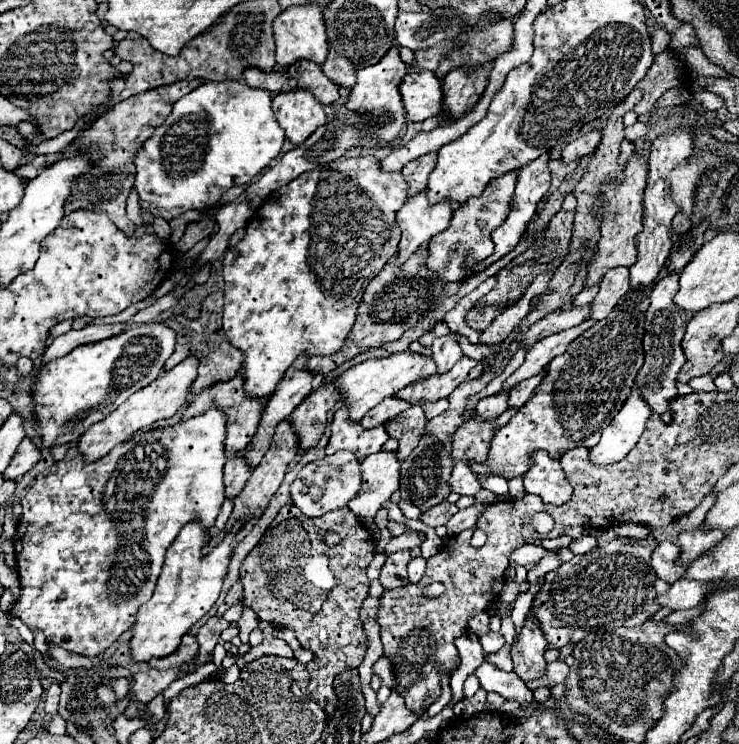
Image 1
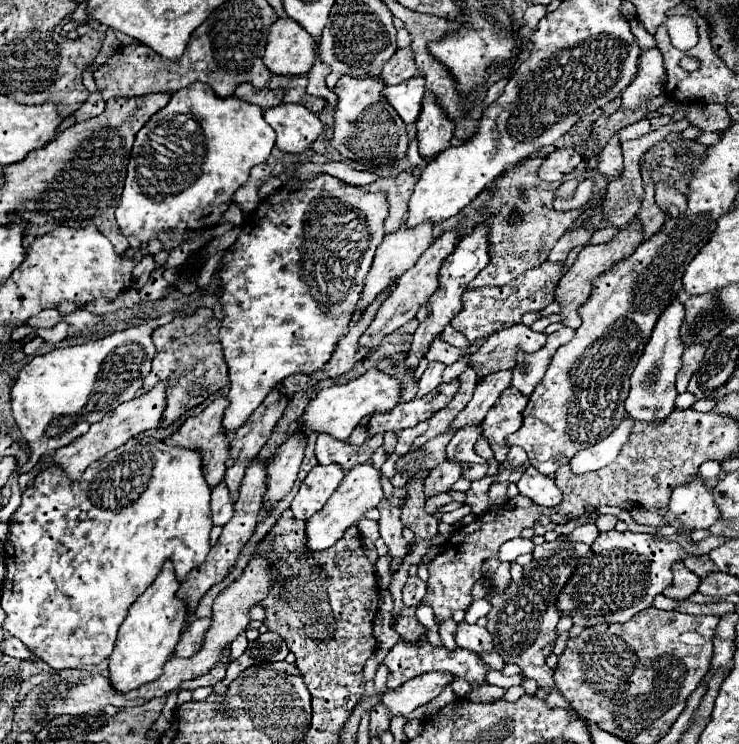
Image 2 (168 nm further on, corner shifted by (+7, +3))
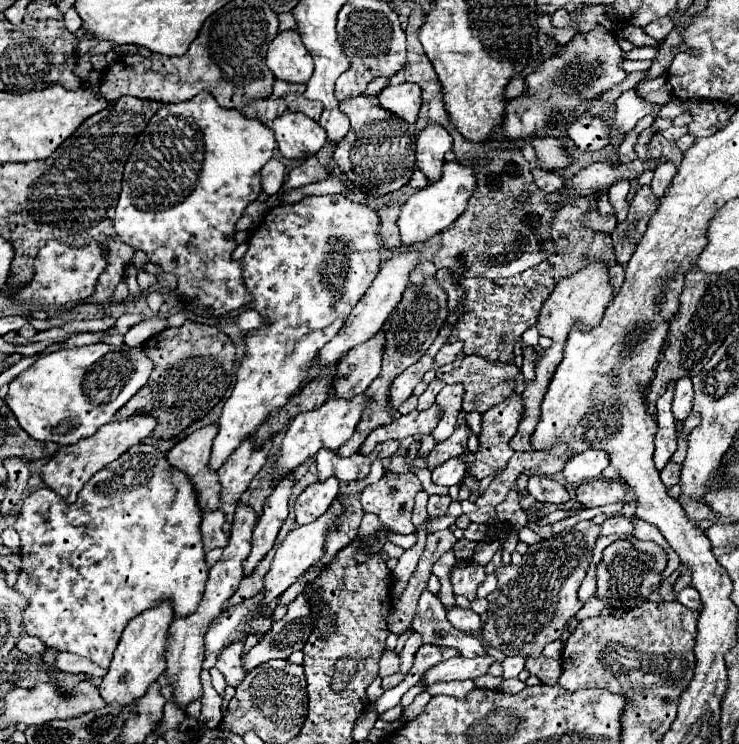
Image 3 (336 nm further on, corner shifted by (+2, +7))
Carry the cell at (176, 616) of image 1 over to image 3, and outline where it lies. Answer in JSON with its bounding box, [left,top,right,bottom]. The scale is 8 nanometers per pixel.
[99,604,173,706]

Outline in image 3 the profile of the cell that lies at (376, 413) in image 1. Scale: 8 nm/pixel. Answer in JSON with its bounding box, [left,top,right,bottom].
[337,276,449,456]

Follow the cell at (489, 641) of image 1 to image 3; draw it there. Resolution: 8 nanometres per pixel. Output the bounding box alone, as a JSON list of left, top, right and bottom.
[447,606,481,632]

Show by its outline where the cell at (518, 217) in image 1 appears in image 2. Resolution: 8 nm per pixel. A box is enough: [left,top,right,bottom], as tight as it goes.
[406,224,490,368]

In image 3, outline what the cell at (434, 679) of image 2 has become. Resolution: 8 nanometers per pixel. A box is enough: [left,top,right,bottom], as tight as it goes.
[423,654,495,686]

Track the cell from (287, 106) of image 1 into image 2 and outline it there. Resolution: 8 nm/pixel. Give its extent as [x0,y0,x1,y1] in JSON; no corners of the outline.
[264,104,324,152]

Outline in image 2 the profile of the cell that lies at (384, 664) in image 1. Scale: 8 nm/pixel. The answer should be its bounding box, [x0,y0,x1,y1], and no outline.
[382,642,490,688]

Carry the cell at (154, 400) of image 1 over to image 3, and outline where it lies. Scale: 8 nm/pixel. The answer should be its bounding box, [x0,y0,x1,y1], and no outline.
[41,414,157,504]

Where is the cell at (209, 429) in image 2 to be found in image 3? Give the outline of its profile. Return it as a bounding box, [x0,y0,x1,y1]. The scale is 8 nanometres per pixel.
[167,426,221,514]

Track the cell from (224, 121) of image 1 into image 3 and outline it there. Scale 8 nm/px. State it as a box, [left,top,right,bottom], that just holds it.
[115,92,275,318]

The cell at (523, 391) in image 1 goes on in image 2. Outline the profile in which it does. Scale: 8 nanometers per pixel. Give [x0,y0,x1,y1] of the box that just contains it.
[482,386,528,462]

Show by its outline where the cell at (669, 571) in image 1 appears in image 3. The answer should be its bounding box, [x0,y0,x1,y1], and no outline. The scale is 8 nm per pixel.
[677,588,699,610]

